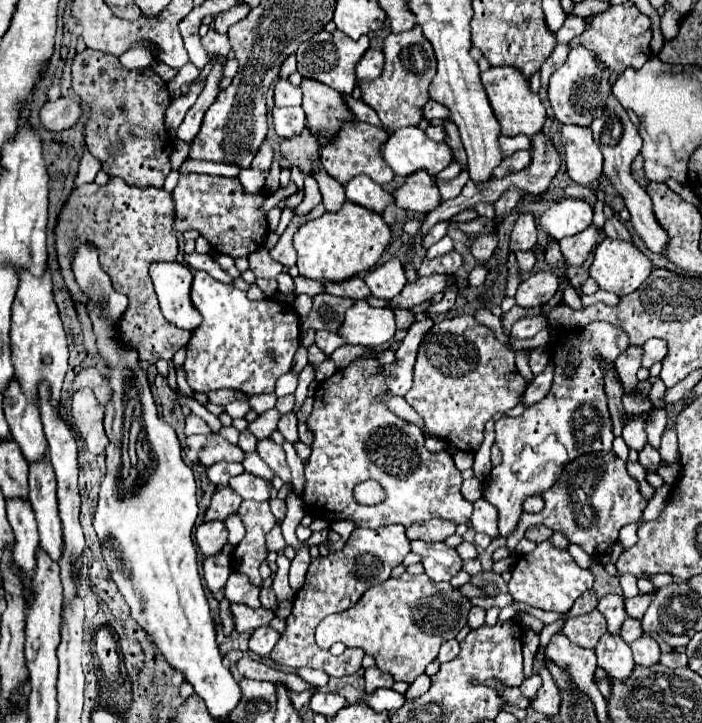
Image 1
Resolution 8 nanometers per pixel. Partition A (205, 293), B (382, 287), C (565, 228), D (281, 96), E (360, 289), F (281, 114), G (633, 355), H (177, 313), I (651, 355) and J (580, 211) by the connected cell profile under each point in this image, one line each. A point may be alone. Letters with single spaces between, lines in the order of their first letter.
A
B
C J
D
E
F
G
H
I

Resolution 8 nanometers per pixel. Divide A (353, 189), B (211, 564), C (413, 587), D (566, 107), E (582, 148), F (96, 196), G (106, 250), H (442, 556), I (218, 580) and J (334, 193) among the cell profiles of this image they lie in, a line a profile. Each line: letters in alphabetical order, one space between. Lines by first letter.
A
B I
C
D
E
F G
H
J

